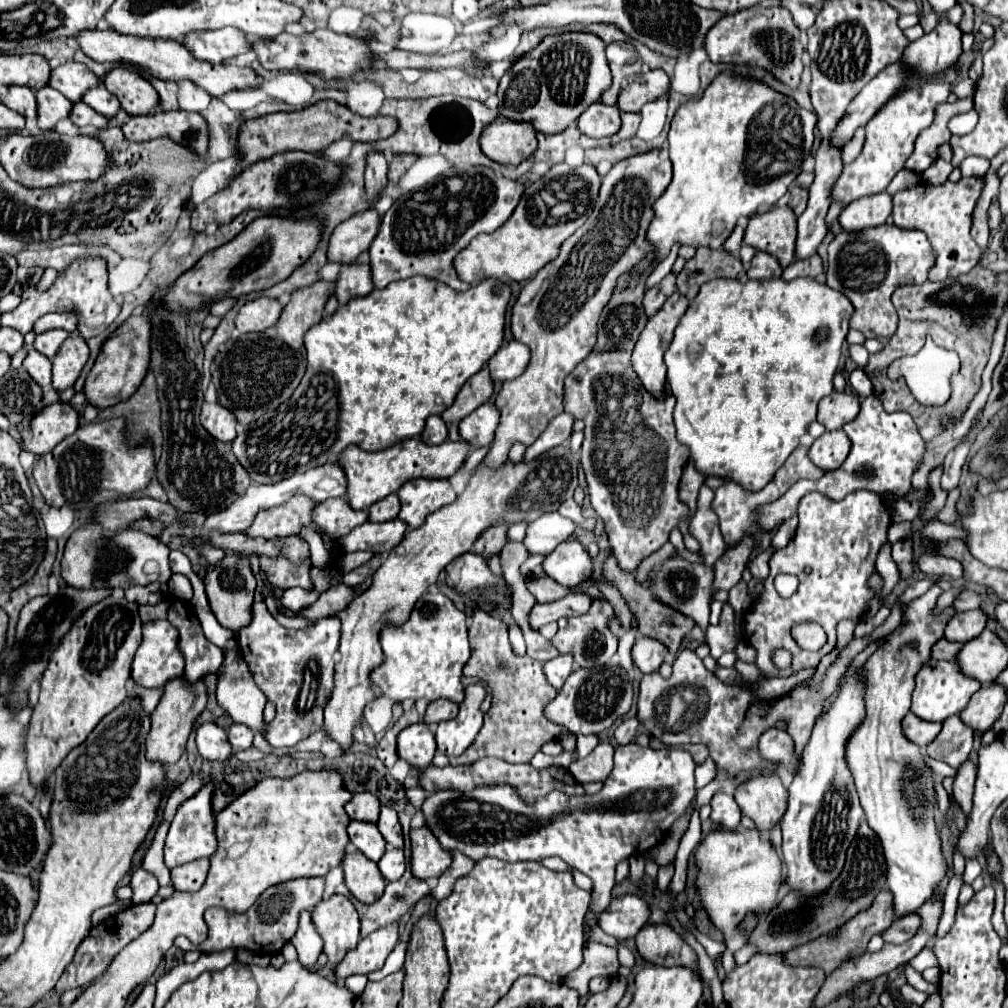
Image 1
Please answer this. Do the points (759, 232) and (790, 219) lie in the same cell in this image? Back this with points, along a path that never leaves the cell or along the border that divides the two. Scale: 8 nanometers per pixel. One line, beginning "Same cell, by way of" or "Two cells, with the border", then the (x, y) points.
Same cell, by way of (780, 219)

